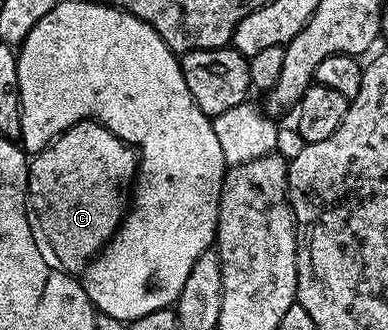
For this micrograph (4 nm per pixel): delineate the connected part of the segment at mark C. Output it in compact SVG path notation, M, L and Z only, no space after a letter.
M95 120L69 126L53 143L30 157L29 204L38 229L51 242L54 259L65 272L82 273L114 238L129 213L136 184L136 149Z

